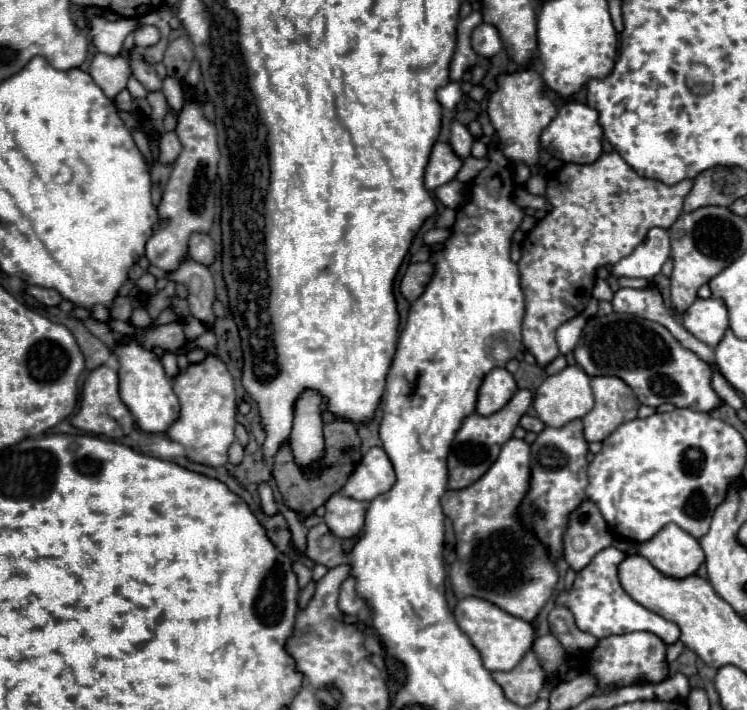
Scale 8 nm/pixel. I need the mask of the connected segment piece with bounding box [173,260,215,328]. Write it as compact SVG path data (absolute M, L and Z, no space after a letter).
M187 260L175 274L175 282L185 284L189 296L189 308L191 314L201 320L207 328L213 328L215 324L215 314L213 314L213 302L215 302L215 288L213 288L213 276L207 266L195 264L195 260Z

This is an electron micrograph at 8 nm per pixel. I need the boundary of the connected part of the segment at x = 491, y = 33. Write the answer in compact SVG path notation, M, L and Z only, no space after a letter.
M481 22L473 34L471 34L471 46L473 50L483 56L483 58L489 58L489 56L495 56L499 50L501 50L501 36L499 36L499 30L493 26L493 24L487 24L487 22Z

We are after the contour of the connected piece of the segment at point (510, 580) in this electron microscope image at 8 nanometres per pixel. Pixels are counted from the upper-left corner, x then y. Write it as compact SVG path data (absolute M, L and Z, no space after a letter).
M511 438L503 448L495 464L471 486L461 488L461 490L447 490L441 496L441 504L445 514L453 520L455 536L457 536L457 560L451 564L449 570L449 582L451 582L451 592L457 600L463 598L481 598L489 600L491 604L499 606L511 616L523 618L527 622L533 622L539 614L539 610L547 604L551 598L557 580L559 580L559 568L555 560L549 556L547 546L535 536L533 530L527 530L527 526L519 518L519 504L529 492L529 482L531 482L531 470L529 470L529 444L525 440Z

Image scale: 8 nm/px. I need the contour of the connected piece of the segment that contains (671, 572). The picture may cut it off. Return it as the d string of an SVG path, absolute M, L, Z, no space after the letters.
M667 524L653 538L635 546L637 552L645 556L657 570L673 578L695 574L705 560L699 540L675 524Z

